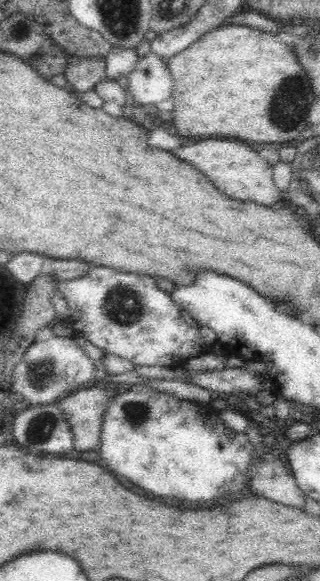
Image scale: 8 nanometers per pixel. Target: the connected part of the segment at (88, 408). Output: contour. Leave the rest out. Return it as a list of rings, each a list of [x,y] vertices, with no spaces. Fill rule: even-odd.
[[[89,384],[58,402],[70,424],[76,451],[98,448],[103,417],[112,398],[106,388]]]

